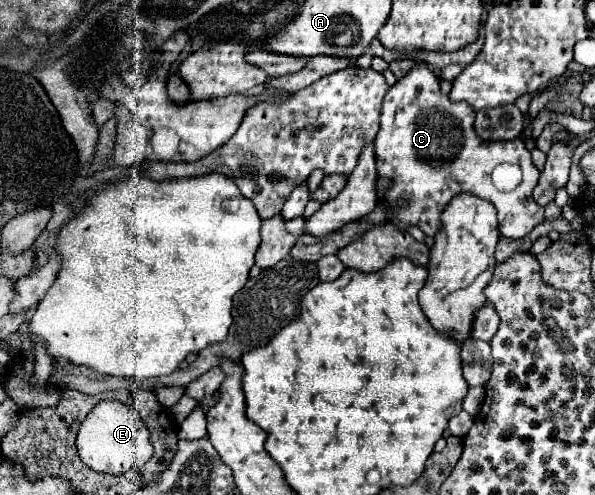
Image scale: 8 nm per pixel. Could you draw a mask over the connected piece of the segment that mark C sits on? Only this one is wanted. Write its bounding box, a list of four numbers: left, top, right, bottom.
[375,62,545,238]

